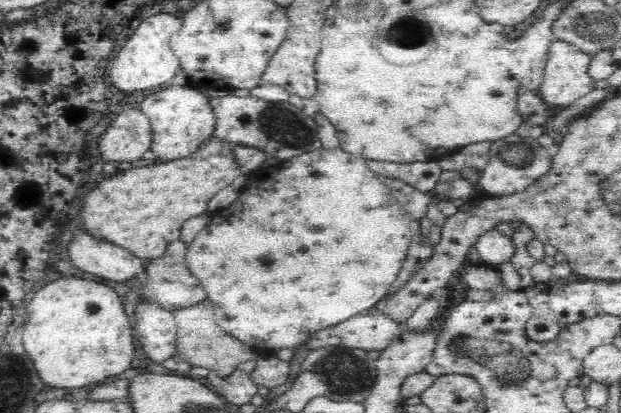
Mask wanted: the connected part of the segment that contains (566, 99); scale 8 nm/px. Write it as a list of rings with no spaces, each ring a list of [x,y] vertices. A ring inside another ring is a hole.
[[[554,40],[548,50],[543,84],[537,90],[543,102],[551,106],[566,107],[595,89],[596,80],[593,80],[587,72],[591,59],[591,54],[579,50],[576,46],[561,40]]]

